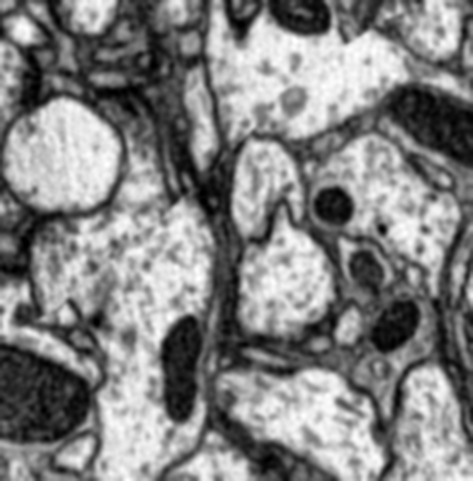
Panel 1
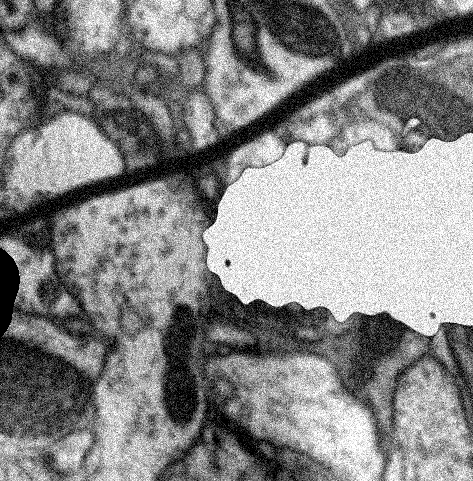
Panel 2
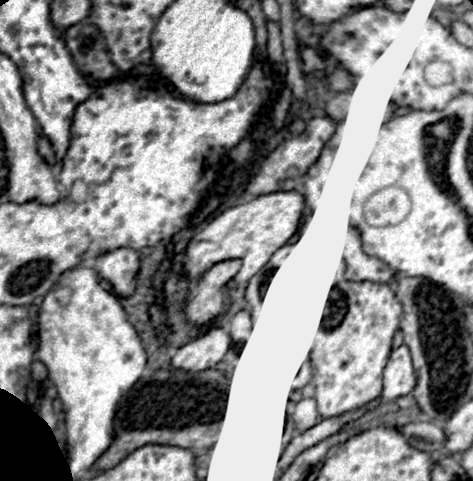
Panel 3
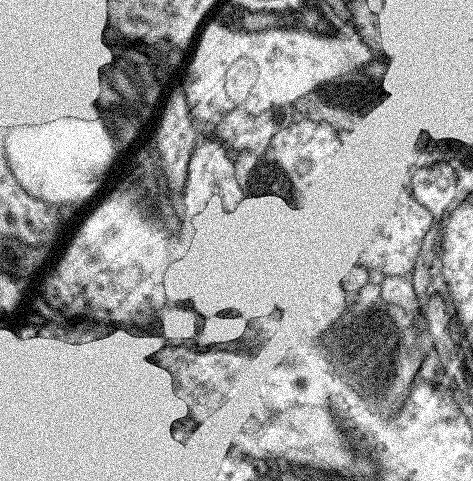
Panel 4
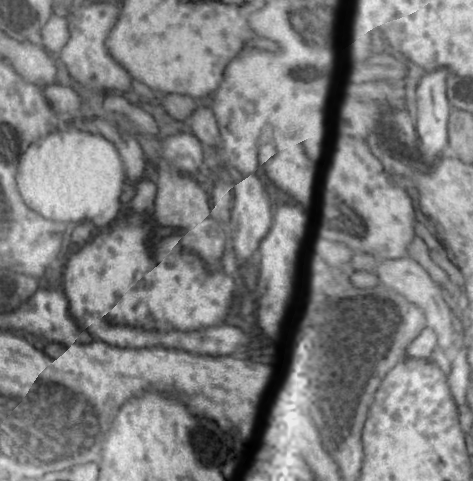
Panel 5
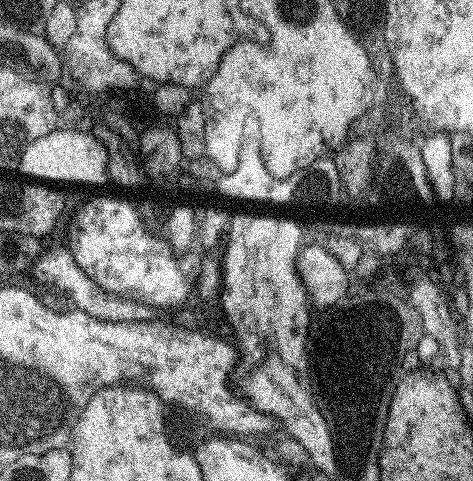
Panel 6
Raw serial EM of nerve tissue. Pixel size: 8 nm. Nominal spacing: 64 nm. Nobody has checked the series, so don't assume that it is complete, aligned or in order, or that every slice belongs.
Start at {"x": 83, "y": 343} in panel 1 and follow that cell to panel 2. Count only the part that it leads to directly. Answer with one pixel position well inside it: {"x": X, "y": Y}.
{"x": 77, "y": 327}

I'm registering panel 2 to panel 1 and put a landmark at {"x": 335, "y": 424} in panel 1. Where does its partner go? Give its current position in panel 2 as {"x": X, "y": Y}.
{"x": 335, "y": 420}

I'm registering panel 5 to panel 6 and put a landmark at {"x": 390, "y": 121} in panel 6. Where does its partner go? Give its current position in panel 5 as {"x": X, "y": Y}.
{"x": 378, "y": 71}

